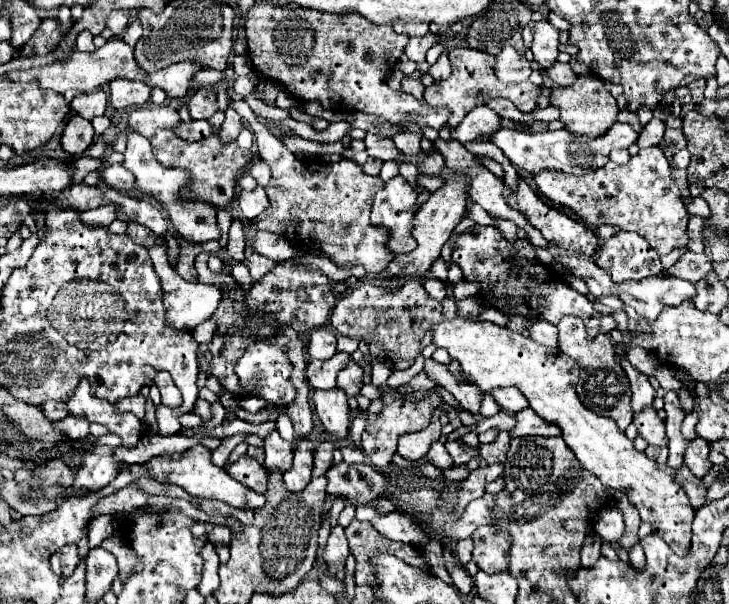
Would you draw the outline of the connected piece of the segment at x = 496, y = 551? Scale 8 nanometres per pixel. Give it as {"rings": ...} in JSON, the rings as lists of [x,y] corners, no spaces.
{"rings":[[[481,526],[473,532],[473,562],[485,572],[507,570],[507,532],[495,532],[493,526]]]}

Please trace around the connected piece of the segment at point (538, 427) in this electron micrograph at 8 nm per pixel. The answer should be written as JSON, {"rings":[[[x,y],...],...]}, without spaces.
{"rings":[[[525,408],[517,414],[513,414],[515,418],[515,426],[511,428],[511,438],[521,438],[521,436],[559,436],[561,430],[555,424],[545,424],[545,420],[541,420],[539,416],[535,416],[535,412],[531,412],[531,408]]]}

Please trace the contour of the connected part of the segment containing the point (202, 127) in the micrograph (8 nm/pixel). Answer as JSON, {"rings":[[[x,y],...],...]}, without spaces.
{"rings":[[[195,120],[195,122],[181,122],[181,126],[177,128],[177,134],[179,136],[185,136],[185,140],[201,140],[201,138],[207,138],[211,136],[215,130],[213,130],[213,124],[209,120]]]}

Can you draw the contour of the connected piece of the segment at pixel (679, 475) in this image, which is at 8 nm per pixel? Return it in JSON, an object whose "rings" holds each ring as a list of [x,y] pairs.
{"rings":[[[687,466],[677,468],[673,480],[675,480],[675,482],[685,490],[685,494],[691,498],[691,506],[693,506],[693,508],[699,508],[699,506],[705,504],[705,500],[703,500],[703,494],[705,494],[703,490],[705,490],[705,488],[699,488],[699,480],[689,472]]]}

